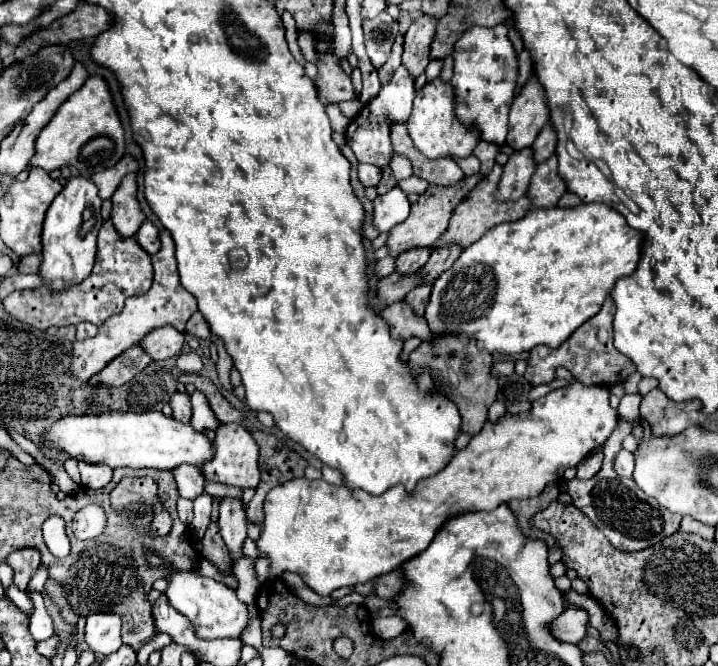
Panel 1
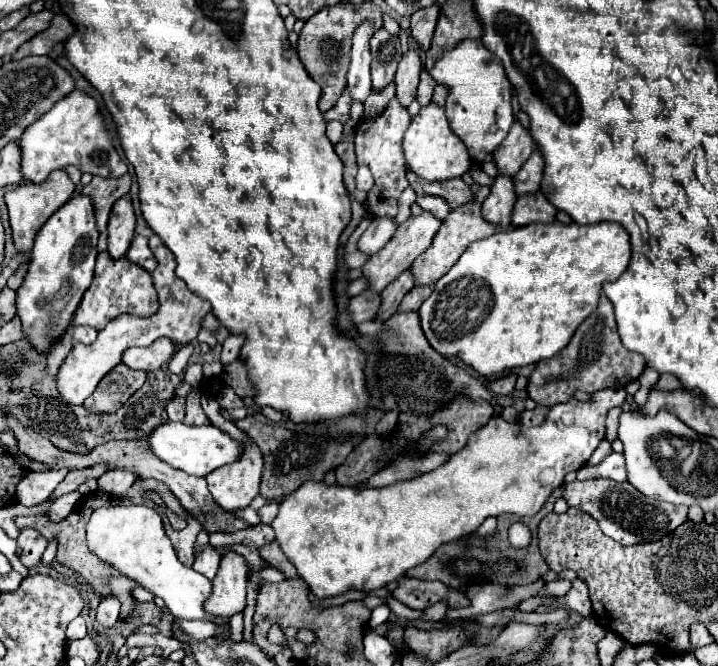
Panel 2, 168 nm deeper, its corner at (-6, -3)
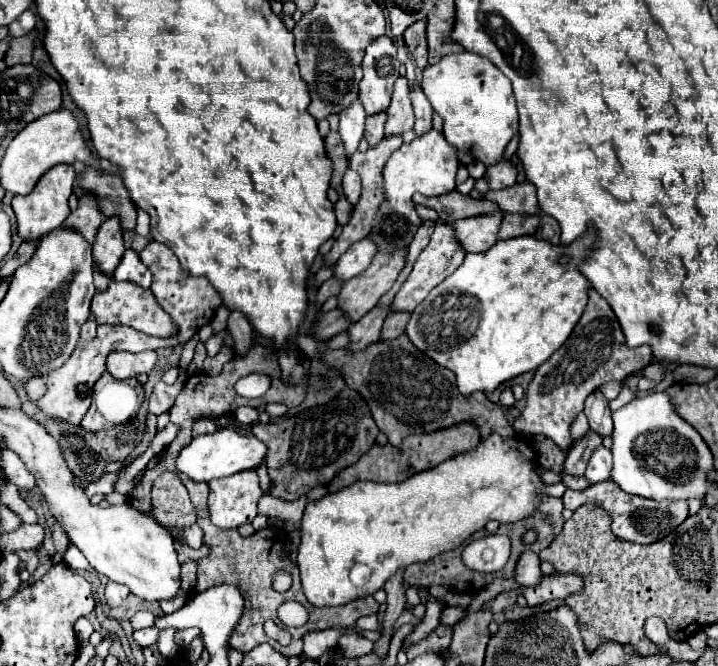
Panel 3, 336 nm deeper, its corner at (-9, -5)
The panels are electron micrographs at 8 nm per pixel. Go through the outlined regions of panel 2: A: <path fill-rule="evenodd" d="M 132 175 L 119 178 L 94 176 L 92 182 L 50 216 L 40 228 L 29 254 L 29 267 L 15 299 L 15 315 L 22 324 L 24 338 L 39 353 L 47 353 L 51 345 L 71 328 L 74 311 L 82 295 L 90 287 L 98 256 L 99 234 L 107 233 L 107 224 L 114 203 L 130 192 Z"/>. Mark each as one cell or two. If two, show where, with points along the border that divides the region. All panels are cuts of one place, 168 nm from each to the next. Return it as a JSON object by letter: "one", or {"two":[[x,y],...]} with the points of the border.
{"A":{"two":[[80,193],[87,194],[93,202],[94,223],[99,233]]}}

